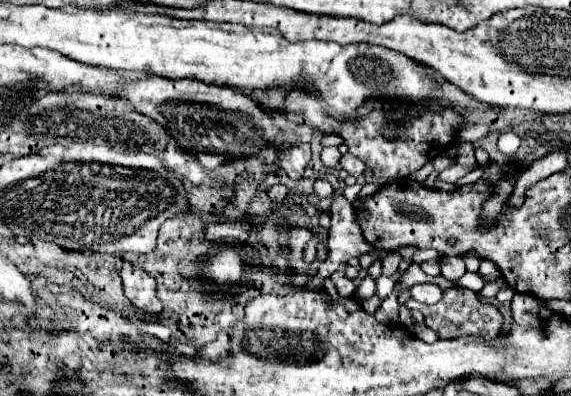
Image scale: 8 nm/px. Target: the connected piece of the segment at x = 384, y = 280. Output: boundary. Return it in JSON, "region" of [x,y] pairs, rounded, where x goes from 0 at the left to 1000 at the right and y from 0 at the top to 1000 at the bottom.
{"region":[[[665,694],[662,699],[662,710],[658,710],[658,720],[662,720],[662,730],[658,730],[658,745],[665,750],[665,760],[673,760],[683,740],[687,740],[687,730],[690,730],[690,705],[687,699],[676,699],[676,694]]]}

